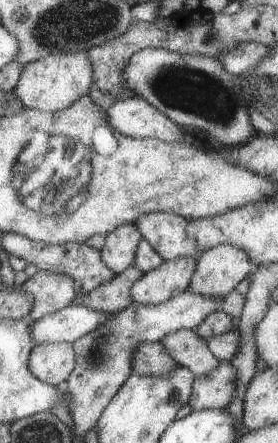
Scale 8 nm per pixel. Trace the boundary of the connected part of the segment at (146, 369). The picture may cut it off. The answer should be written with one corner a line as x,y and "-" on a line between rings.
161,342
141,343
132,351
131,371
136,376
164,376
177,366

